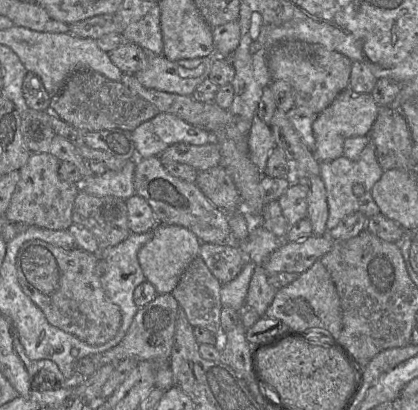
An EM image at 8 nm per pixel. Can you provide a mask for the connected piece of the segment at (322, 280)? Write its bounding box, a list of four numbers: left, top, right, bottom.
[264,260,345,346]

